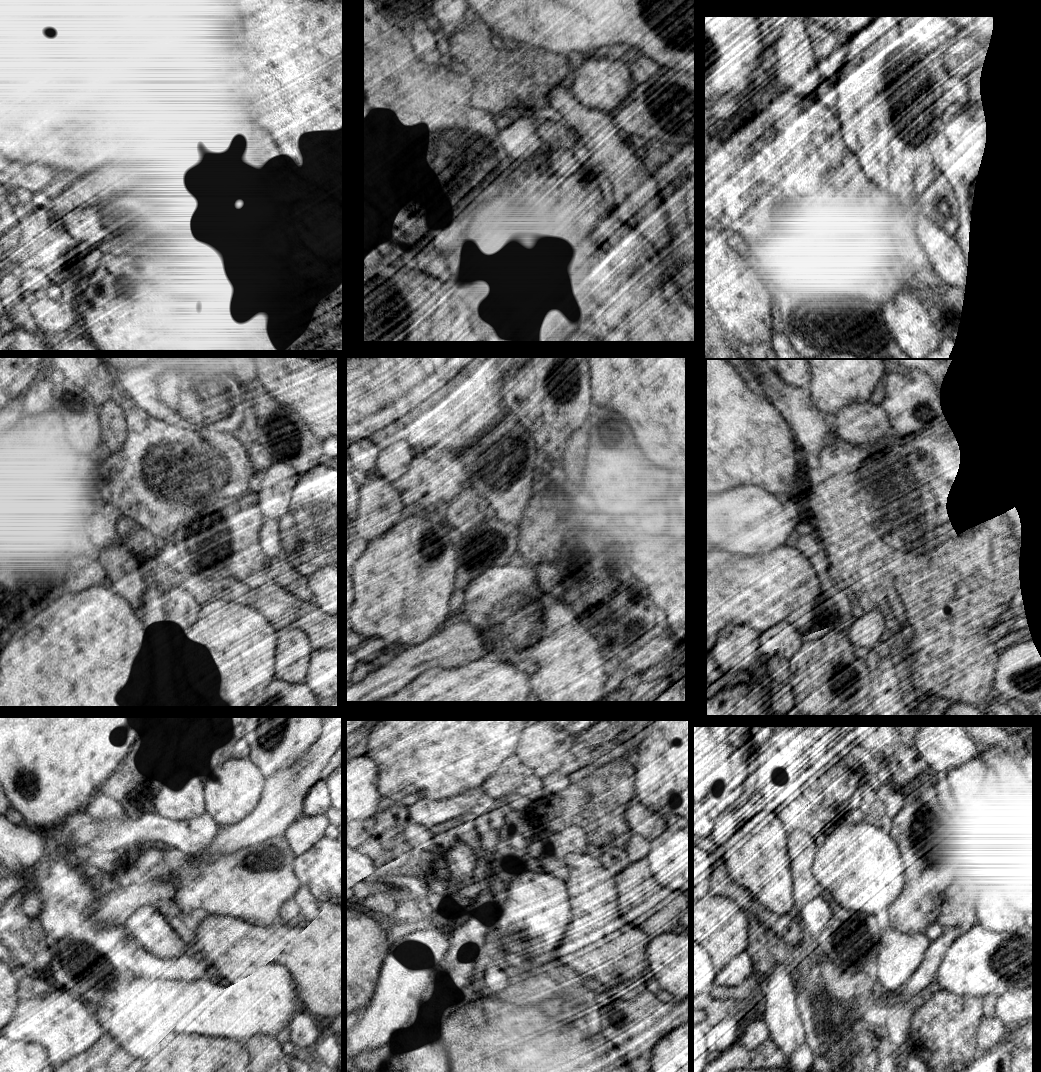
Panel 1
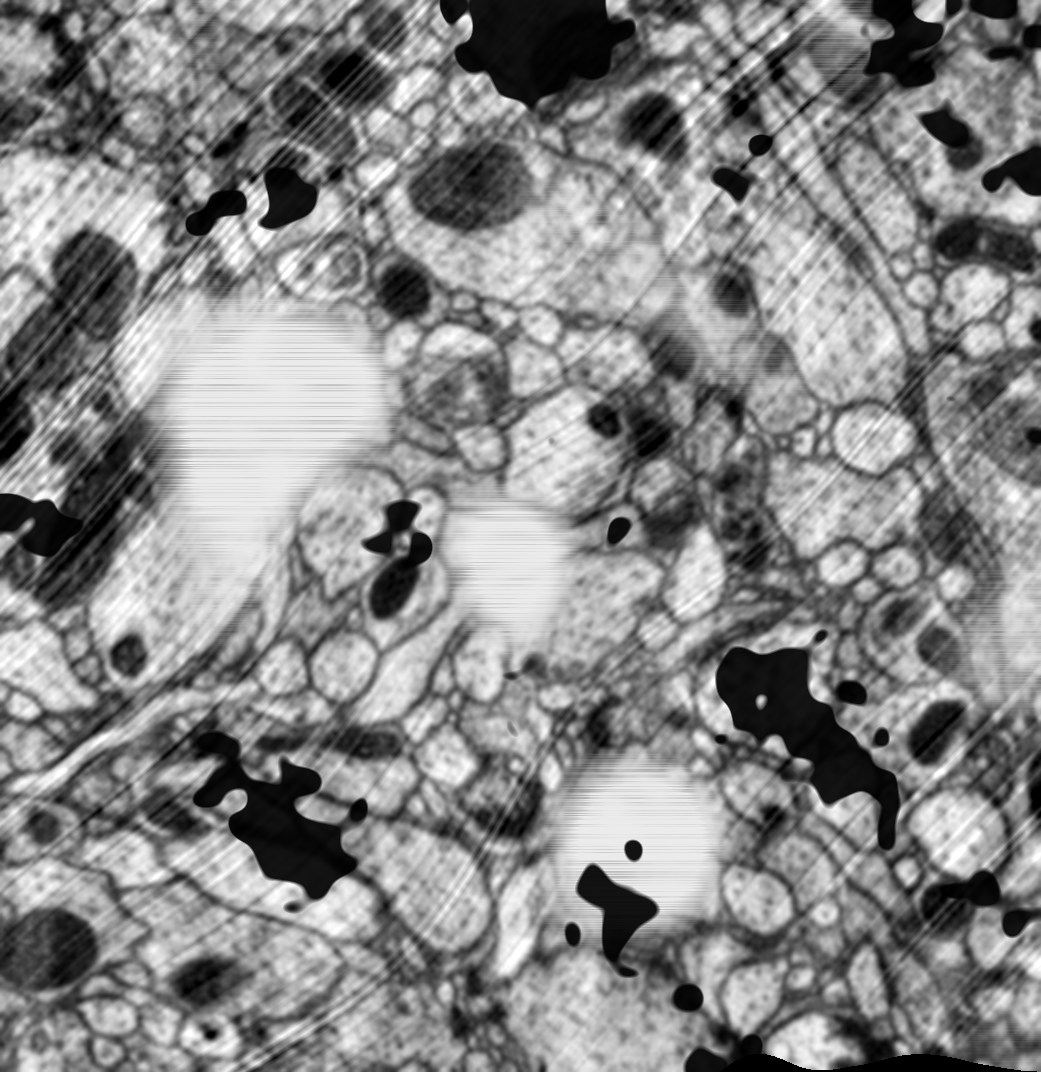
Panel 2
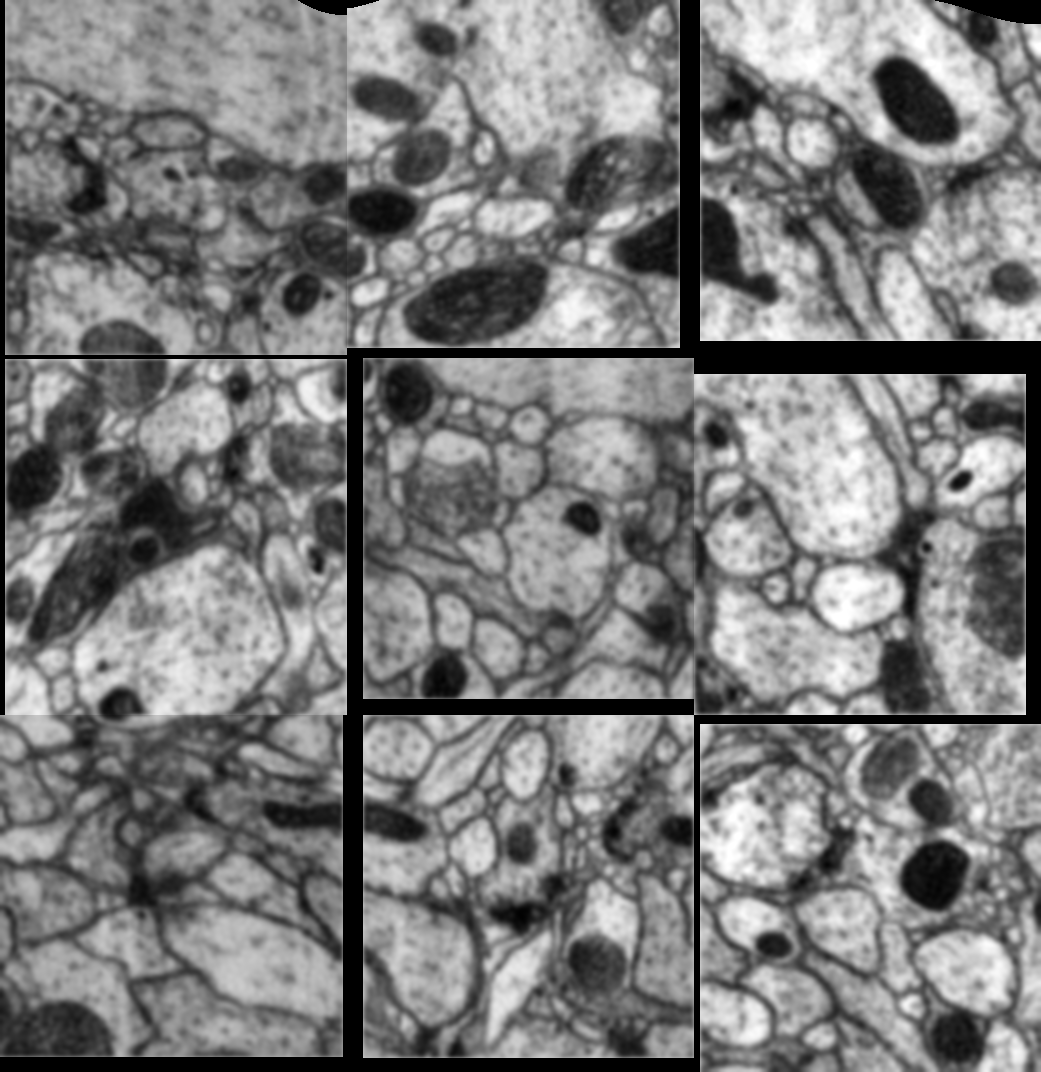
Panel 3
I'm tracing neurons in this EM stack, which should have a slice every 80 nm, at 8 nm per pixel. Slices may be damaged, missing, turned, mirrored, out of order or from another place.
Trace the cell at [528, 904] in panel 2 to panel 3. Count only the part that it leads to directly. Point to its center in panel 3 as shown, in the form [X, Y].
[522, 973]

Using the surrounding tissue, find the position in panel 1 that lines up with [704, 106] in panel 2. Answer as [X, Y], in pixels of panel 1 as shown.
[562, 190]

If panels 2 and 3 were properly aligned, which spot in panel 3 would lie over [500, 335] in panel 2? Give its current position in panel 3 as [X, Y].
[489, 437]

